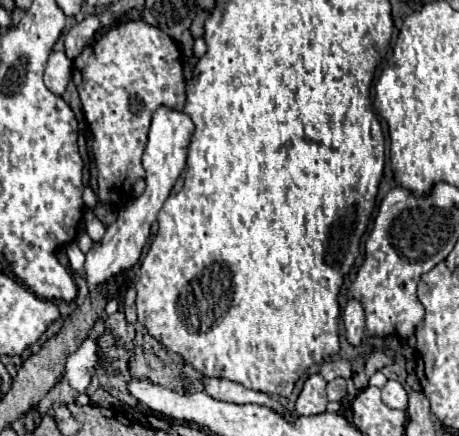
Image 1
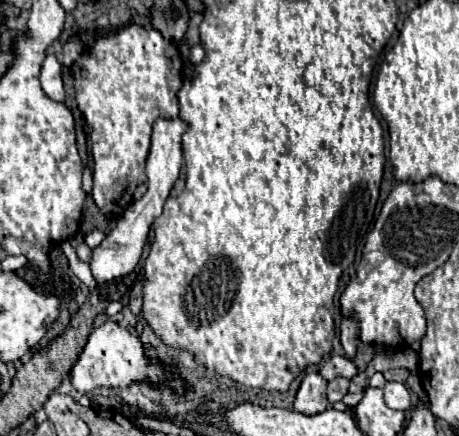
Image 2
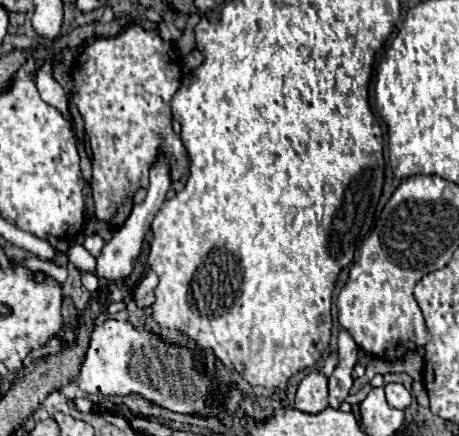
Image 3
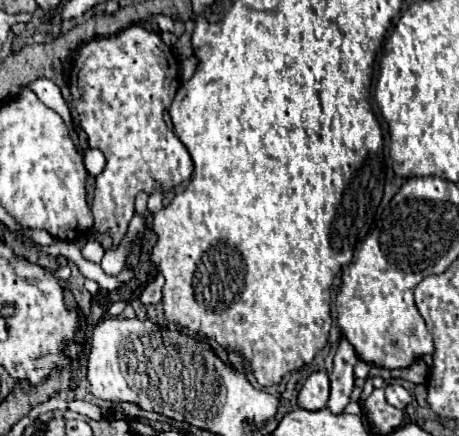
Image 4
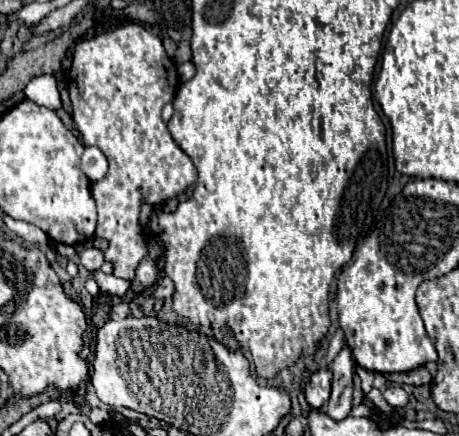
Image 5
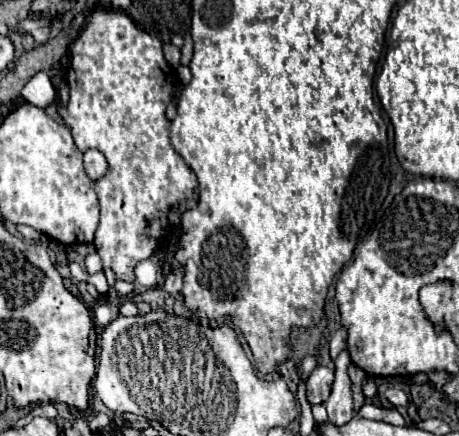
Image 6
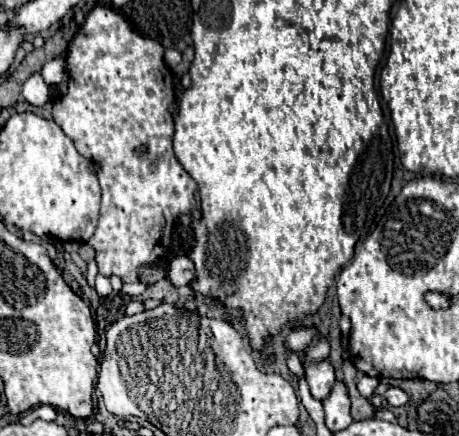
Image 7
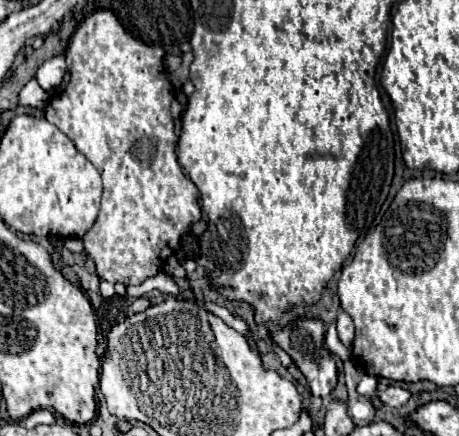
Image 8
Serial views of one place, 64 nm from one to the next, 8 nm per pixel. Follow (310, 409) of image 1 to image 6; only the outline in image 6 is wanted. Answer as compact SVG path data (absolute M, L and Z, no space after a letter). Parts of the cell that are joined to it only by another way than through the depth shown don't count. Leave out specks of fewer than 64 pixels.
M316 366L308 380L306 380L306 390L308 390L308 402L324 402L330 396L332 390L332 380L334 380L334 370L326 366Z

